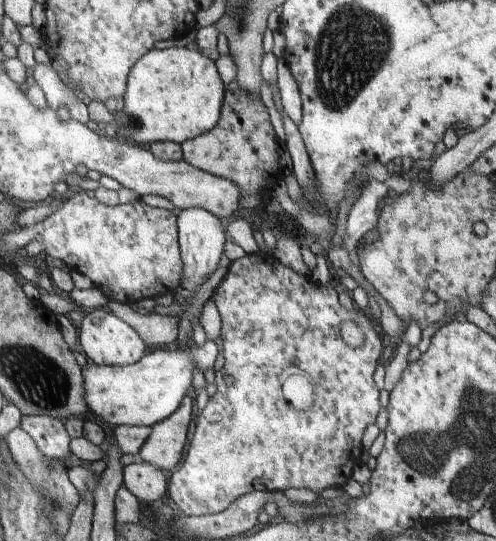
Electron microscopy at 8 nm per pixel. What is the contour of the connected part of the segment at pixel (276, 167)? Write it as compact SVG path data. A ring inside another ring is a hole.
M237 80L227 85L220 124L181 145L186 162L233 180L244 197L256 192L260 196L260 190L286 180L286 168L281 166L280 144L270 123L270 114L260 97L245 91Z

